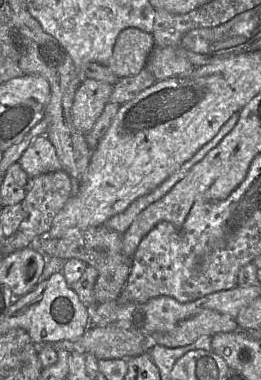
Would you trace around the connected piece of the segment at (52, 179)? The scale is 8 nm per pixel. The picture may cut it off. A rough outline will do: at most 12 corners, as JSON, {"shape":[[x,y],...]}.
{"shape":[[64,170],[33,178],[19,230],[46,234],[71,196]]}

